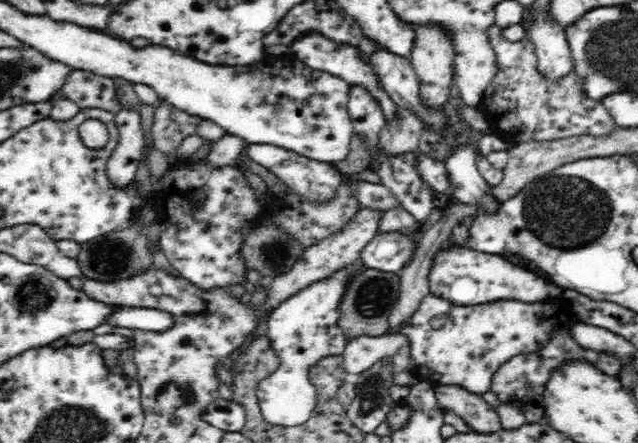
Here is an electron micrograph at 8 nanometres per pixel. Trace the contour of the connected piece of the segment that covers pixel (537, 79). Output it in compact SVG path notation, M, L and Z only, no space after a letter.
M491 24L487 30L490 45L498 59L498 74L486 86L476 108L486 115L493 134L507 143L508 148L528 140L554 140L571 136L605 137L620 128L600 101L588 95L573 68L564 78L548 81L538 71L538 57L529 38L519 43L506 41L502 27Z

